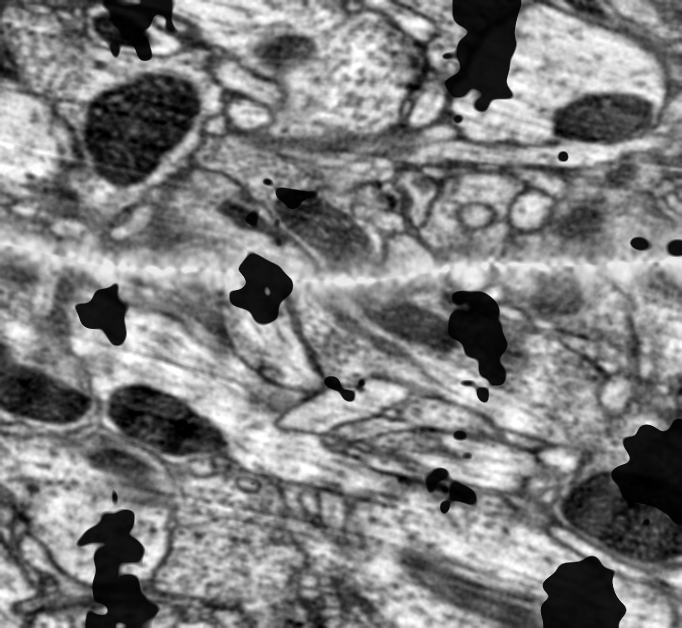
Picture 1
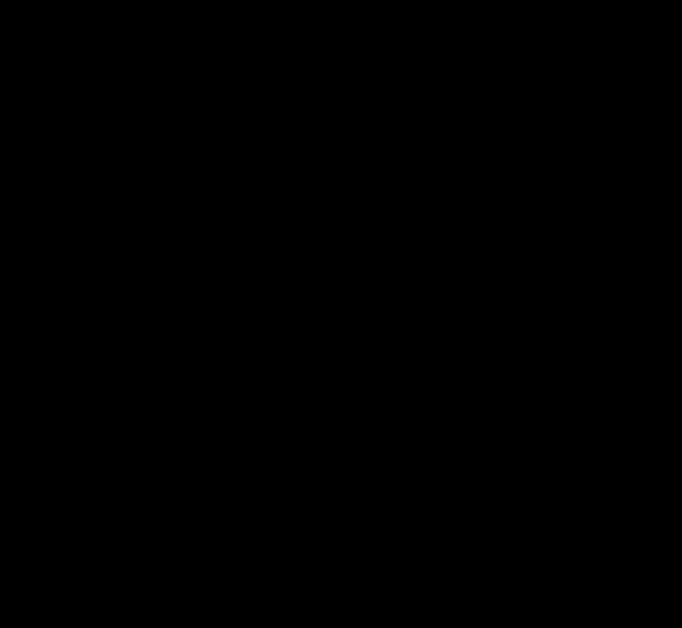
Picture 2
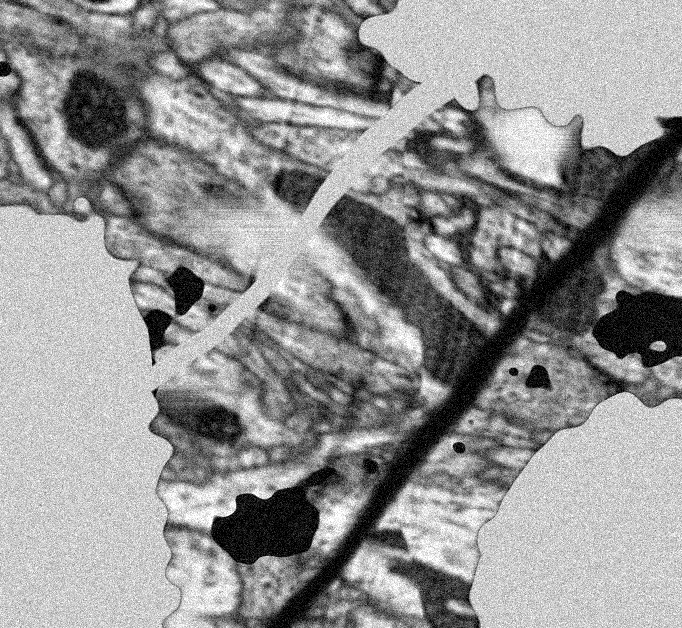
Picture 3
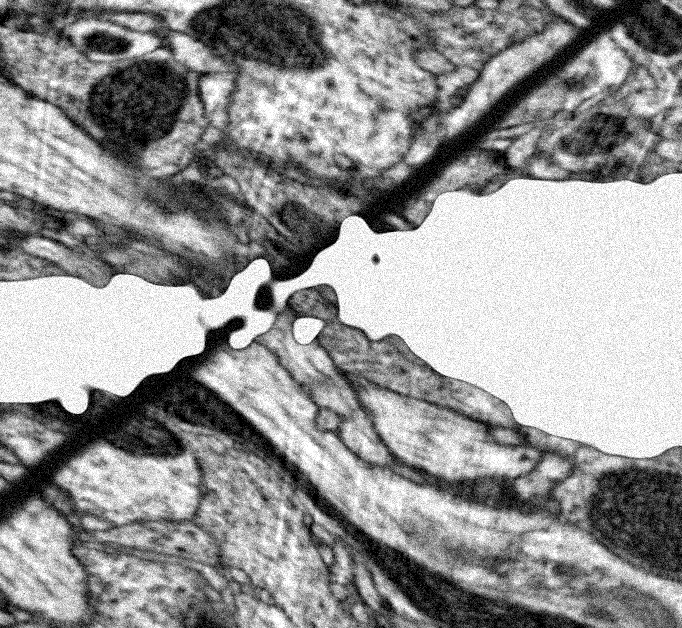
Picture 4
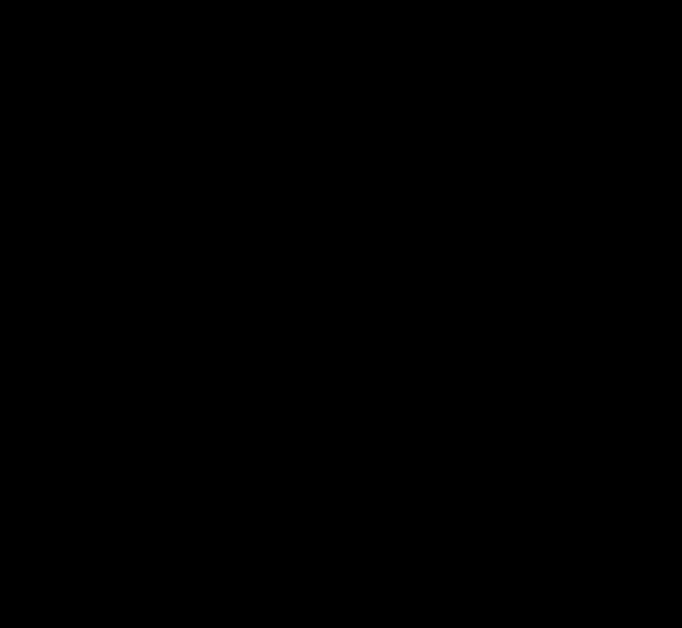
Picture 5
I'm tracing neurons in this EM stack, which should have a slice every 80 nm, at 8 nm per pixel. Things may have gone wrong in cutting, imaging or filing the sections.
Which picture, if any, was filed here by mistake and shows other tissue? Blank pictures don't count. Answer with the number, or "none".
none

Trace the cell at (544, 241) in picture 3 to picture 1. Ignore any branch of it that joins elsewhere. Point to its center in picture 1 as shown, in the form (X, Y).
(530, 210)

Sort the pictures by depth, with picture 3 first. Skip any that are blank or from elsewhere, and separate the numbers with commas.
3, 1, 4

